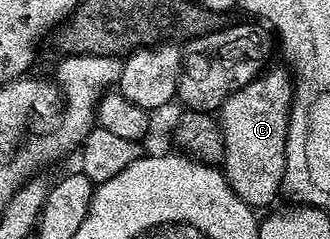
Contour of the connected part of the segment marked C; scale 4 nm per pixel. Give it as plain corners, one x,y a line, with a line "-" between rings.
271,68
228,96
219,109
225,143
224,174
239,198
254,210
268,209
268,204
282,195
285,151
291,144
289,120
293,116
293,77
286,69
284,72
281,68

